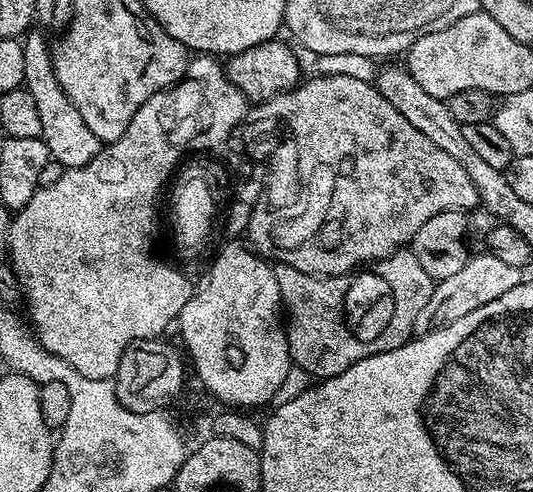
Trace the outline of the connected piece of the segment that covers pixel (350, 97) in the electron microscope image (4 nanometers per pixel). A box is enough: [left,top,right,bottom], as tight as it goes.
[246,75,480,275]

